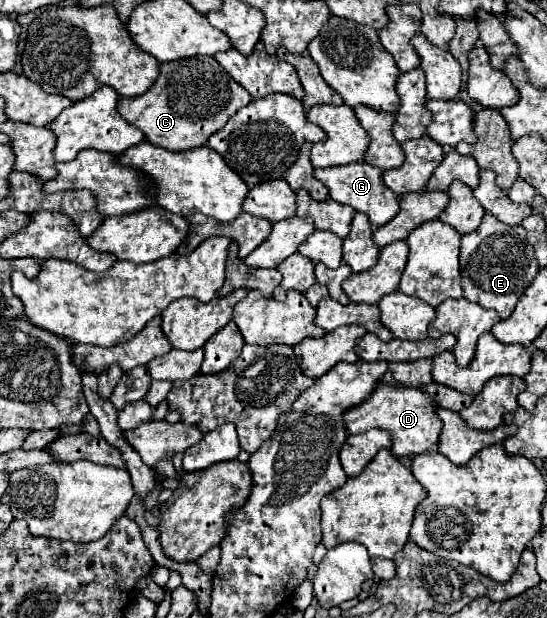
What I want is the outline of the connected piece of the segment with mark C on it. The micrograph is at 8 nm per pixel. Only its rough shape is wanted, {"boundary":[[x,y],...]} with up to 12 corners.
{"boundary":[[213,56],[161,64],[119,112],[171,152],[205,146],[251,100]]}

